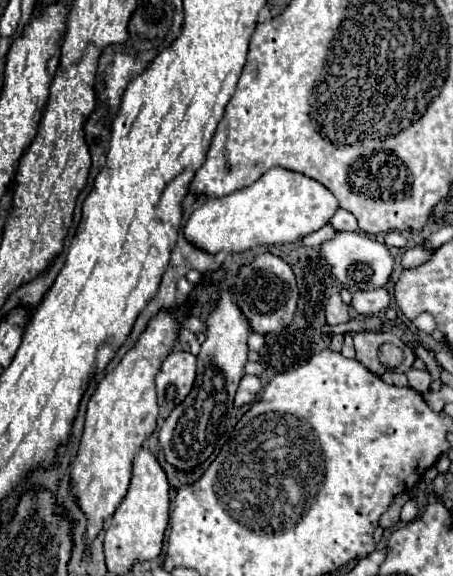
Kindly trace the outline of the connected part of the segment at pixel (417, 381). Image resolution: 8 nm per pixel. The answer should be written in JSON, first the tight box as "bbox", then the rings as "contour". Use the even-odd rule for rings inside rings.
{"bbox":[407,369,431,393],"contour":[[[411,369],[407,373],[409,379],[409,387],[413,387],[419,393],[427,393],[429,385],[431,385],[431,375],[427,371],[419,371],[419,369]]]}

